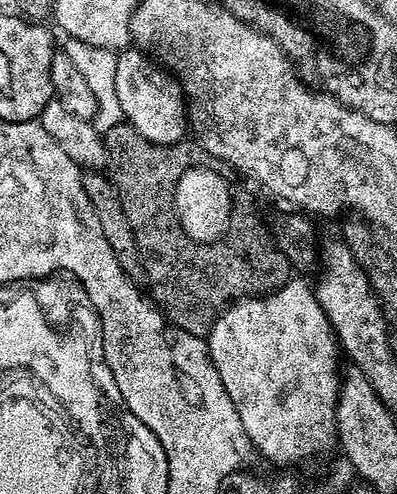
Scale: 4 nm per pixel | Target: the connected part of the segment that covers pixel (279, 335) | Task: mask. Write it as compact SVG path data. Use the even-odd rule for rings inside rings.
M290 278L281 288L275 292L266 292L260 296L246 296L244 300L236 300L229 305L210 330L207 343L209 356L213 359L215 370L219 370L219 378L223 378L223 386L235 402L235 410L239 410L239 422L243 422L243 430L247 430L247 438L258 453L262 452L273 464L301 464L320 452L325 452L329 447L334 447L335 433L337 431L337 395L341 389L342 373L337 372L337 352L339 354L338 337L334 332L327 314L317 301L314 289L297 278Z

